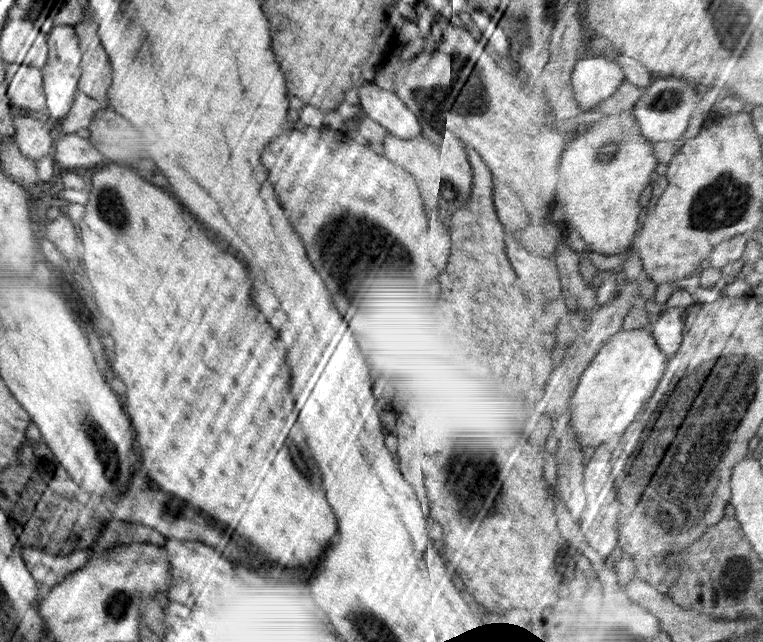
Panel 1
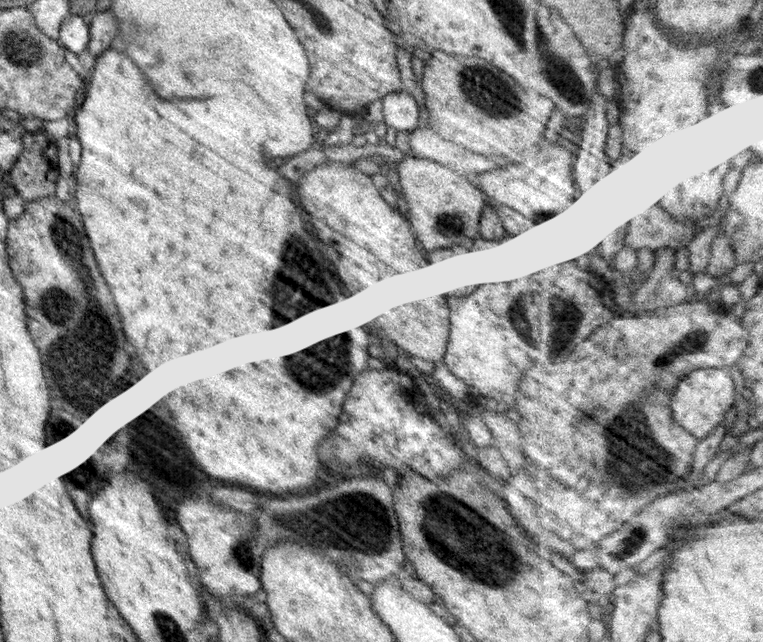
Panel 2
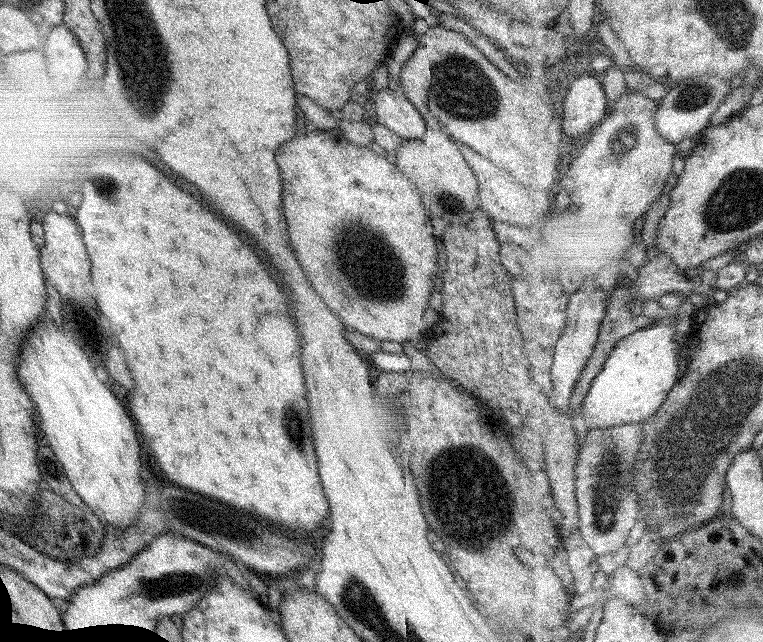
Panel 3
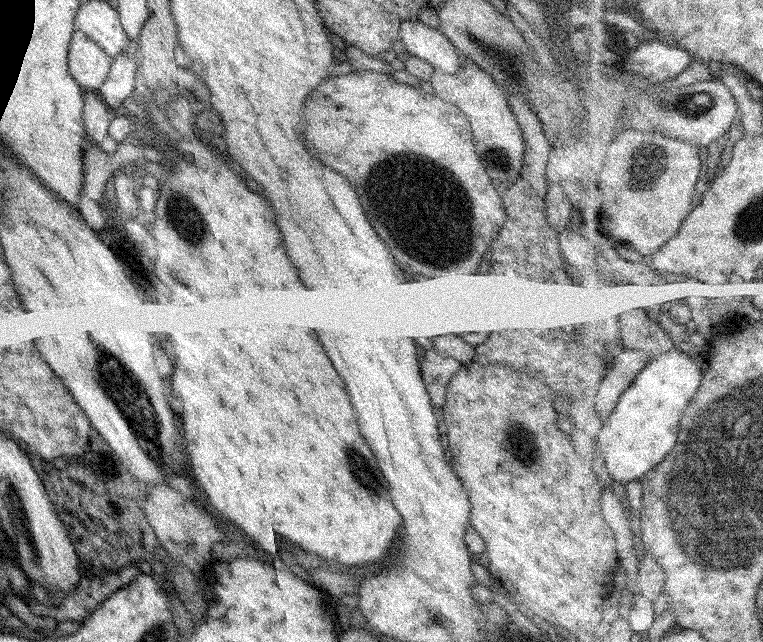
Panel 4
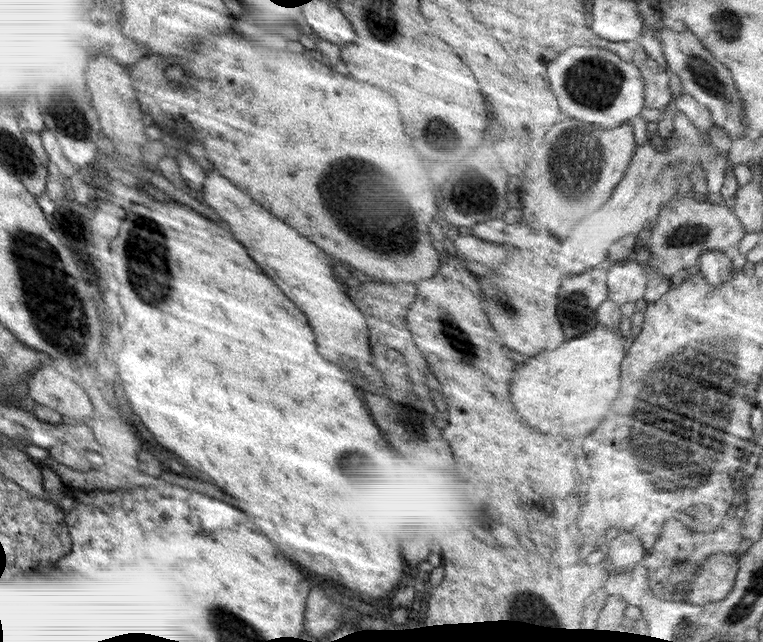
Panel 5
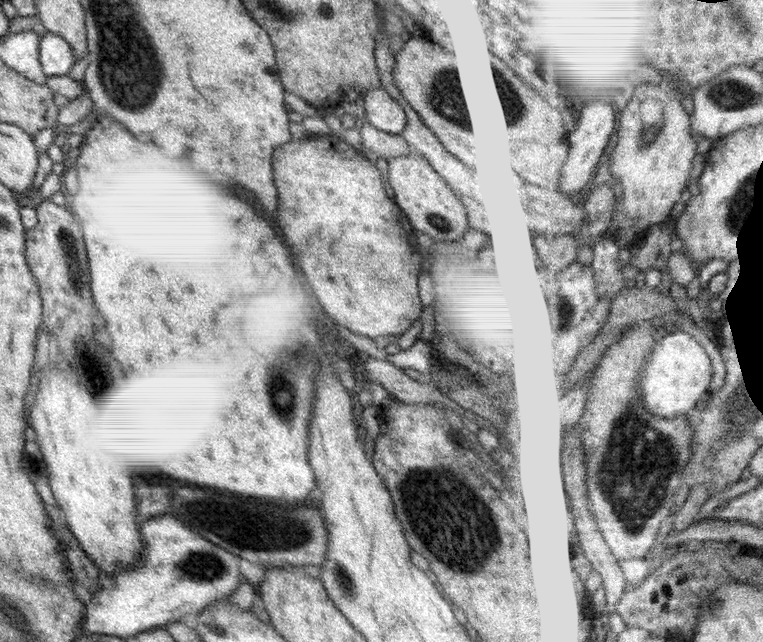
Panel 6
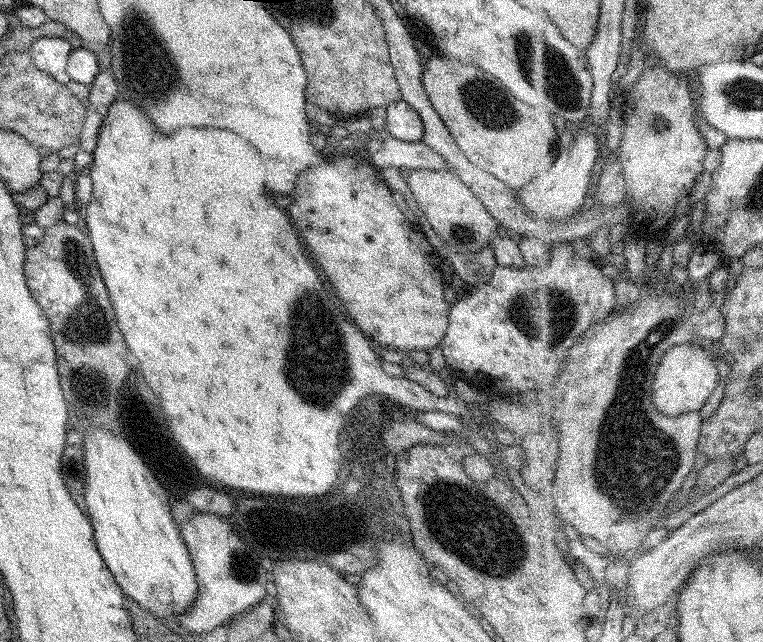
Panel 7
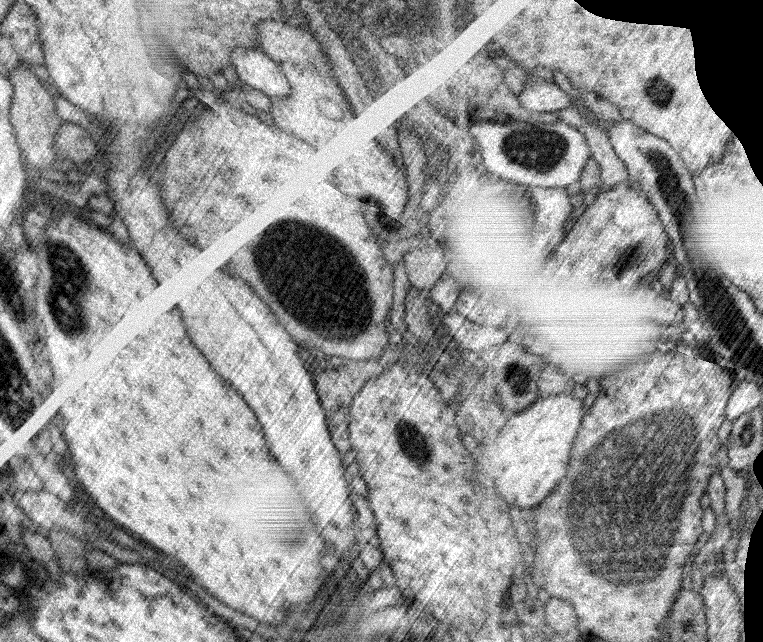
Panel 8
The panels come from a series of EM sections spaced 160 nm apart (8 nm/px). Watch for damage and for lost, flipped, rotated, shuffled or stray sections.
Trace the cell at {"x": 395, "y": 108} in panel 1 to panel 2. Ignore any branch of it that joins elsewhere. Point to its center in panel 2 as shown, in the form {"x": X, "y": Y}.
{"x": 400, "y": 112}

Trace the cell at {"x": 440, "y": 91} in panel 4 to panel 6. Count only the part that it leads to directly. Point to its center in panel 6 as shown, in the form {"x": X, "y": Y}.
{"x": 430, "y": 208}

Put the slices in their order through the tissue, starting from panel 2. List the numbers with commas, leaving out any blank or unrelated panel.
2, 7, 6, 3, 1, 4, 8, 5

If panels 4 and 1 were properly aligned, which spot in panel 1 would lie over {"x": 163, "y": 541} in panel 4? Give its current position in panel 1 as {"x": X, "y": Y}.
{"x": 105, "y": 522}

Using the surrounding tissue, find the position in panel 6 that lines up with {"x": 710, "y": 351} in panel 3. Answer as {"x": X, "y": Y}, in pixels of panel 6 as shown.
{"x": 726, "y": 358}

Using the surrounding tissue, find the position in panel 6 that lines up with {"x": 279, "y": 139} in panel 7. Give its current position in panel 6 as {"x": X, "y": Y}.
{"x": 263, "y": 131}

